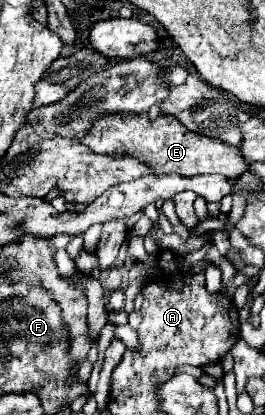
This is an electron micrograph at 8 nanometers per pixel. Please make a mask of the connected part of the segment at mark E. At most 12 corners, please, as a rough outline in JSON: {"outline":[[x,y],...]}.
{"outline":[[99,115],[81,139],[155,175],[247,171],[237,147],[173,115]]}

